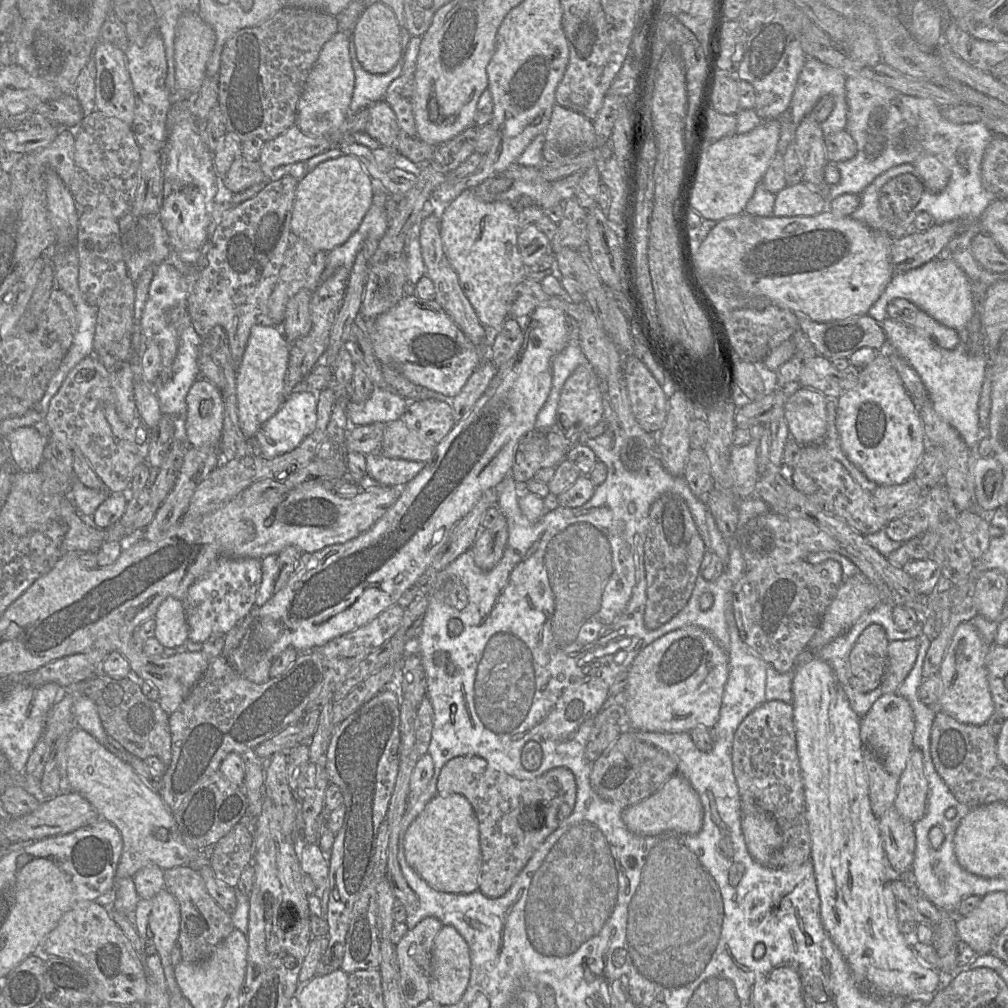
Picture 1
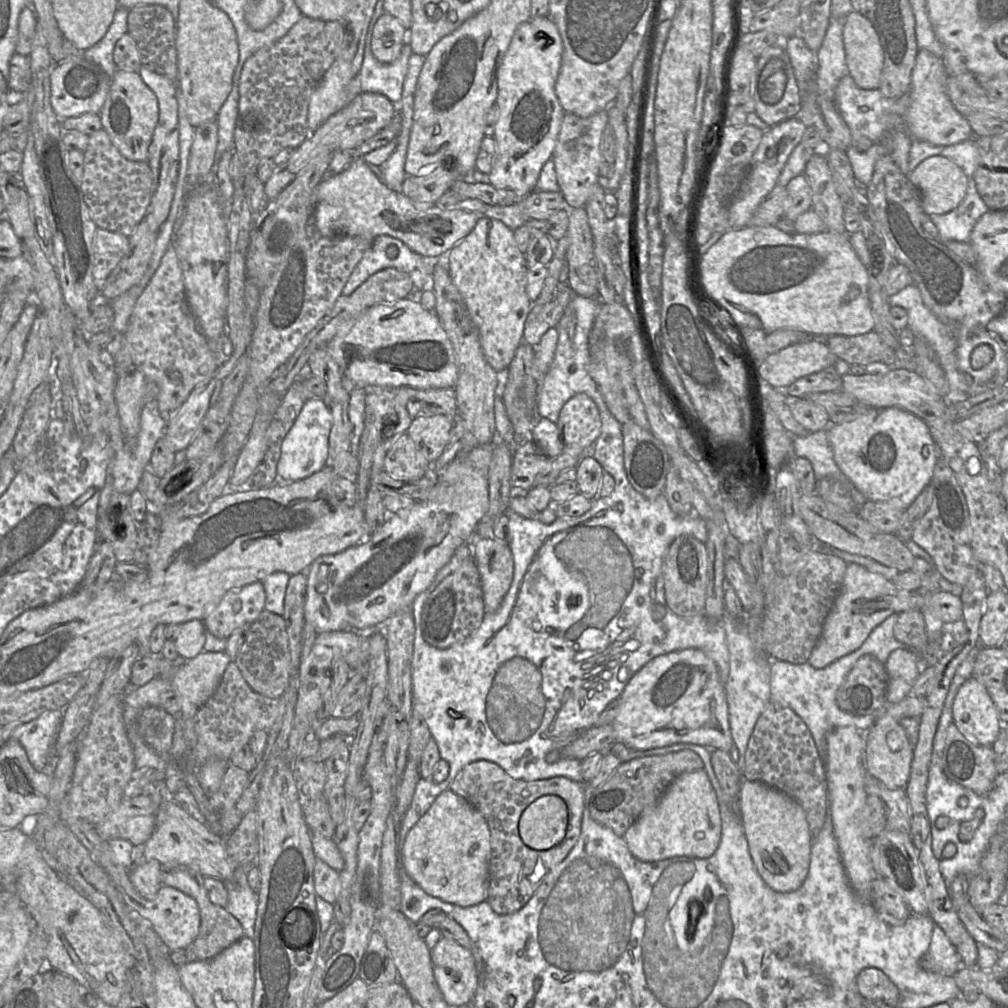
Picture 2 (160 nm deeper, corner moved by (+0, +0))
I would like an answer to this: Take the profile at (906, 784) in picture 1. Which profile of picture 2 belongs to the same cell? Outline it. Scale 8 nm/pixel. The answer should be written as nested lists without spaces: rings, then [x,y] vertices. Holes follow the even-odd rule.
[[[973,676],[959,688],[952,712],[959,731],[978,745],[991,747],[1003,726],[986,688]]]

